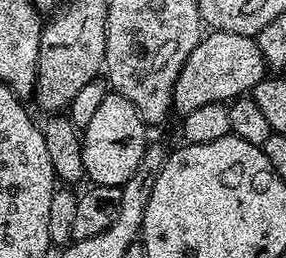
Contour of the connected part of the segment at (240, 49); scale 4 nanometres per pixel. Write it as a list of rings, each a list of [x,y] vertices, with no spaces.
[[[213,30],[202,37],[200,44],[187,56],[187,64],[179,72],[173,89],[173,110],[184,116],[203,104],[226,104],[248,95],[267,76],[263,52],[259,52],[256,37],[248,38],[235,32]]]

